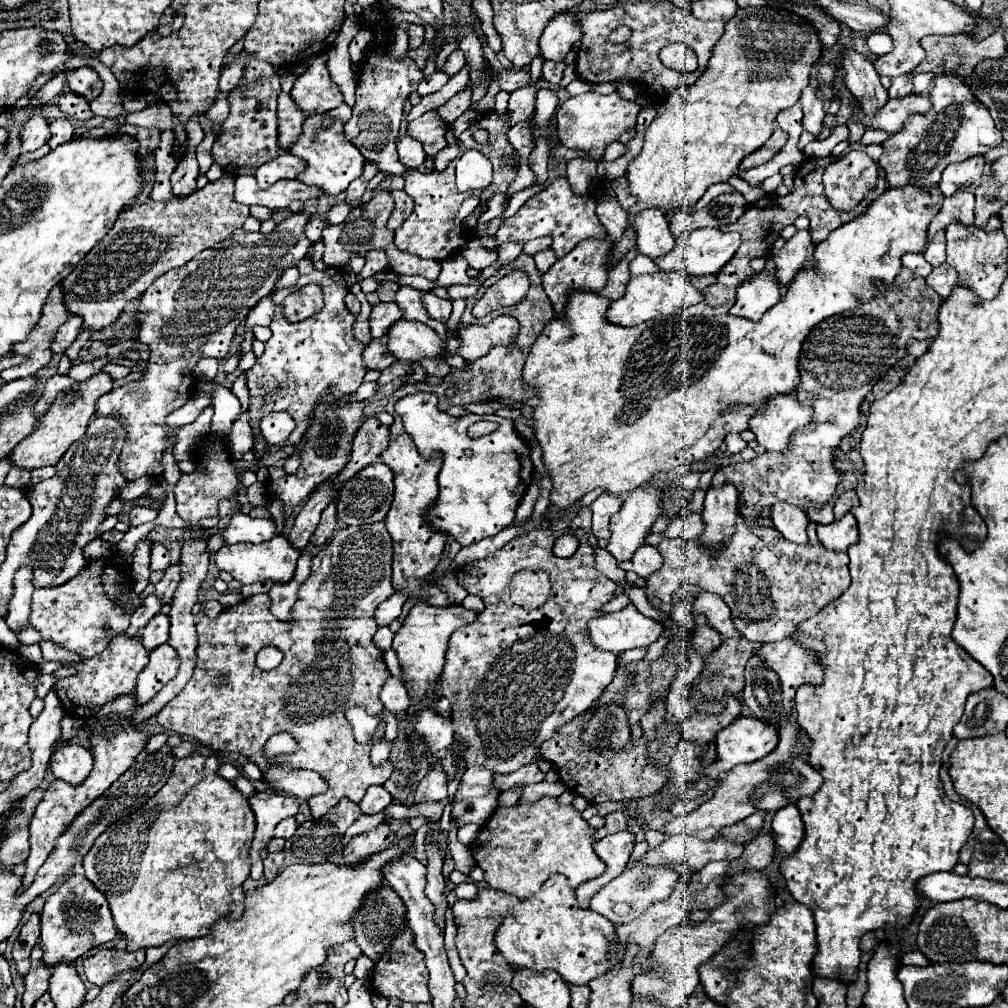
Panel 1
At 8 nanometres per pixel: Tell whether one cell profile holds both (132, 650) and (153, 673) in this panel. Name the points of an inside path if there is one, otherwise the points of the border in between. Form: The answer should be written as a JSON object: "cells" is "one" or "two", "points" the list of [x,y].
{"cells":"two","points":[[134,694],[137,677],[148,665],[149,652]]}

